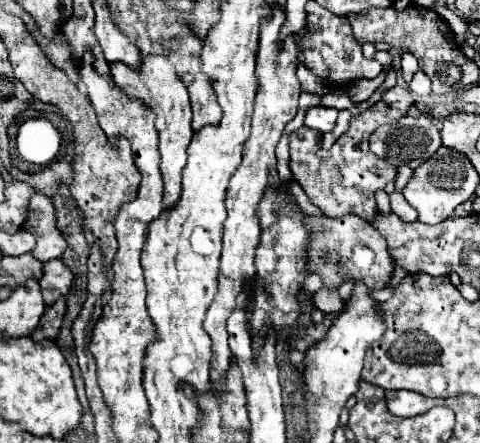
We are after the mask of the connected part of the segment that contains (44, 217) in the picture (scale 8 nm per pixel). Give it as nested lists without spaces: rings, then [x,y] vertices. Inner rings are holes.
[[[35,192],[31,196],[27,222],[23,224],[23,228],[31,230],[37,236],[33,254],[35,258],[39,258],[39,262],[61,258],[63,252],[67,250],[67,242],[57,228],[57,214],[53,200],[47,194]]]

